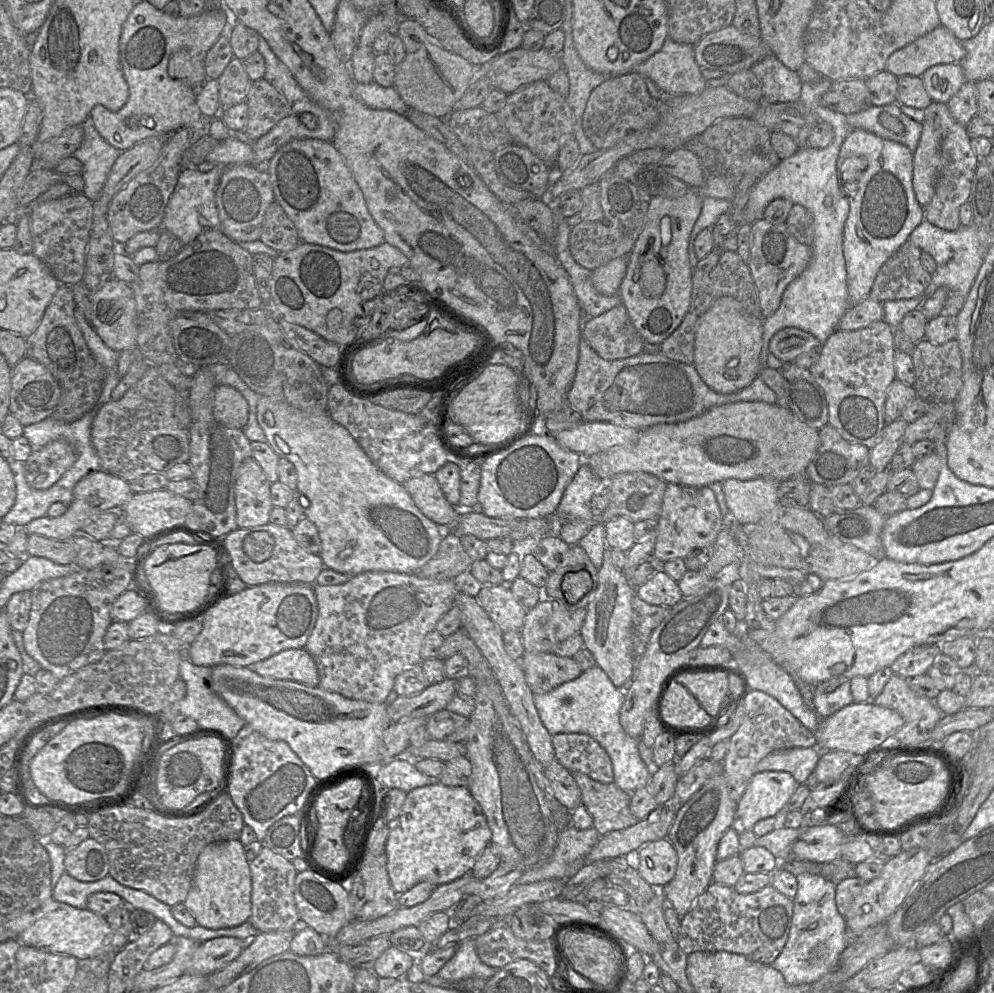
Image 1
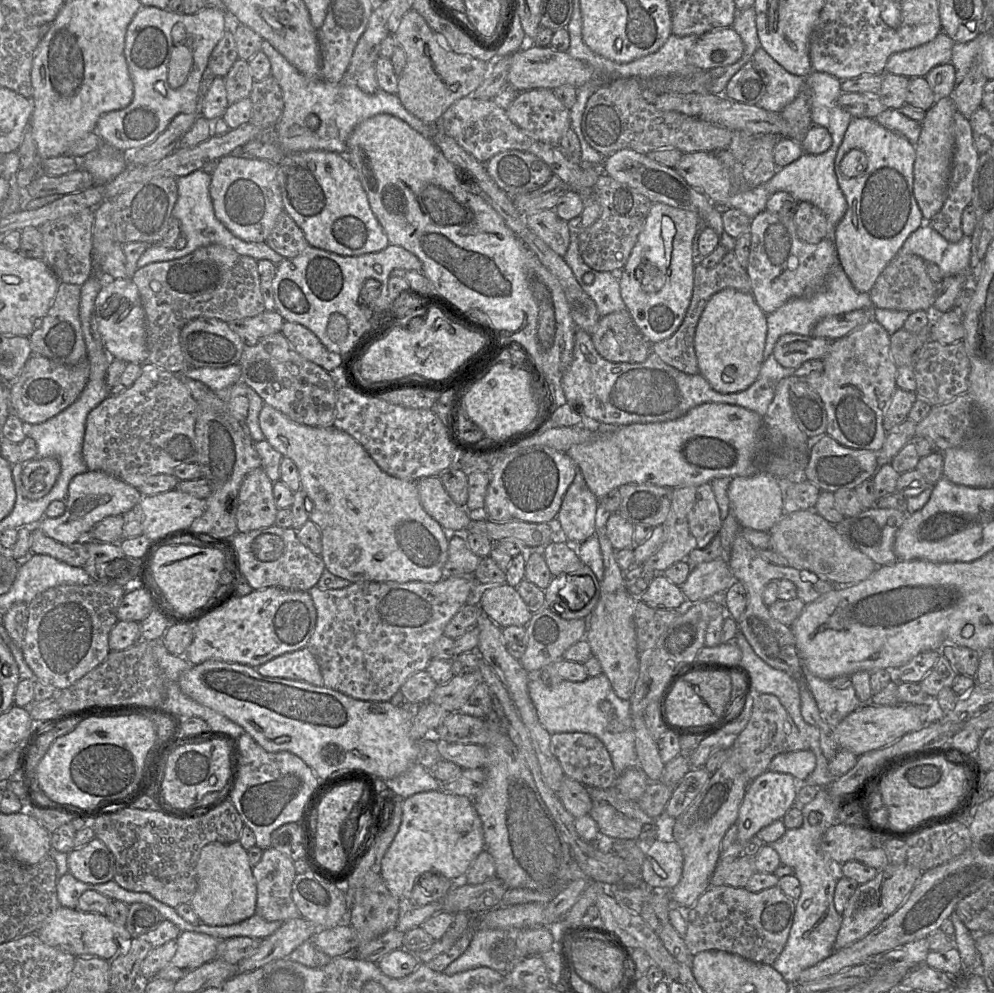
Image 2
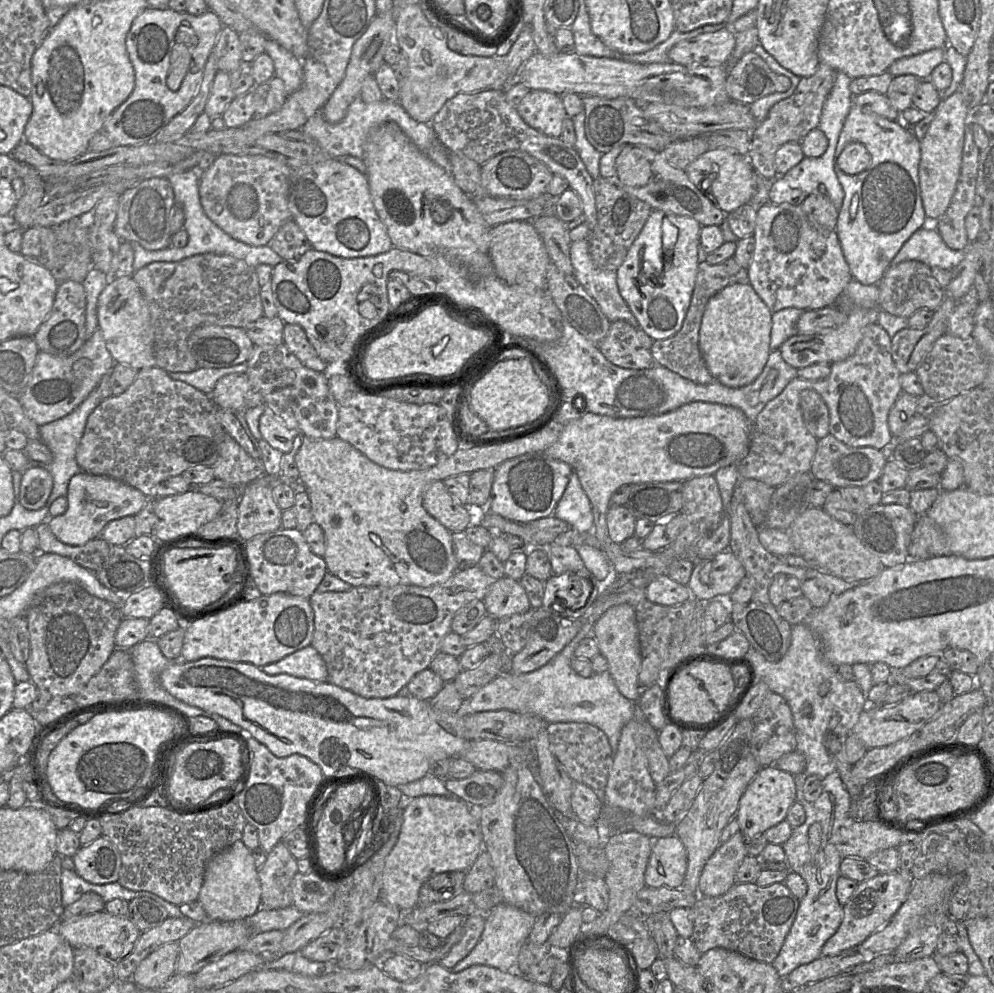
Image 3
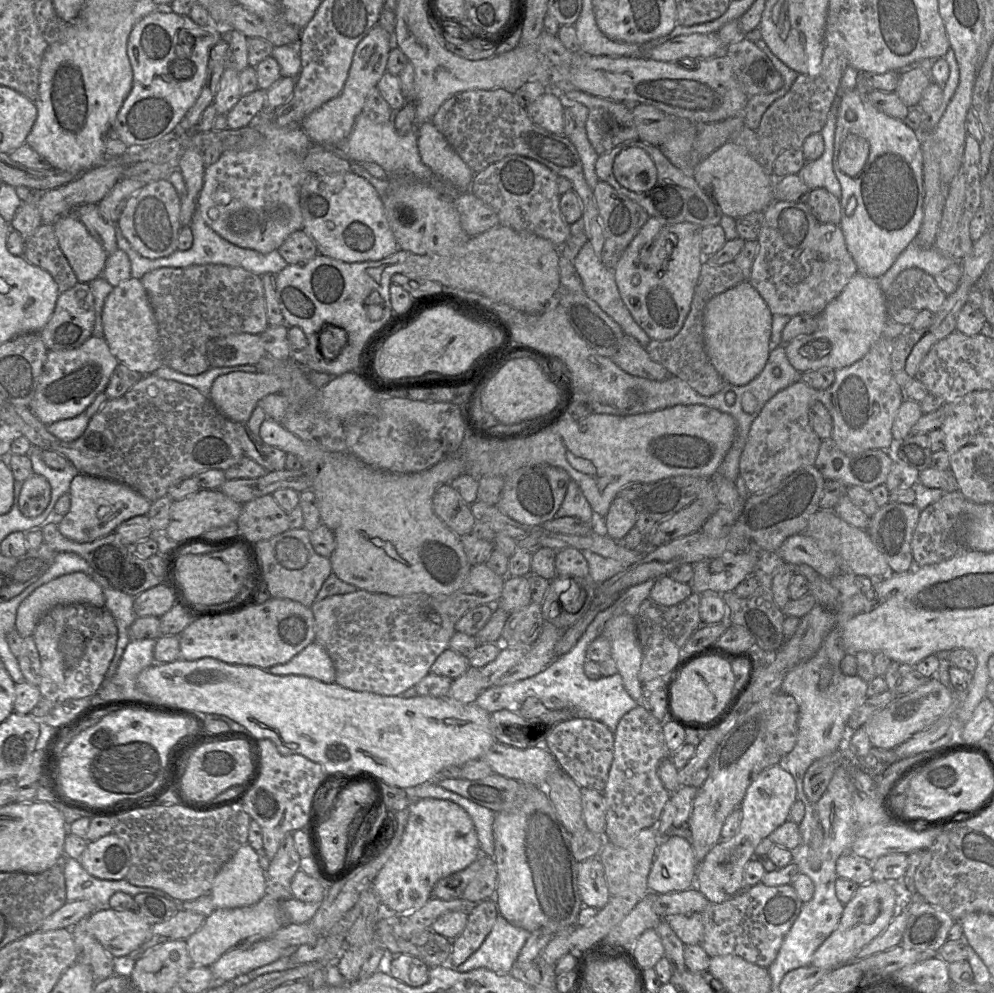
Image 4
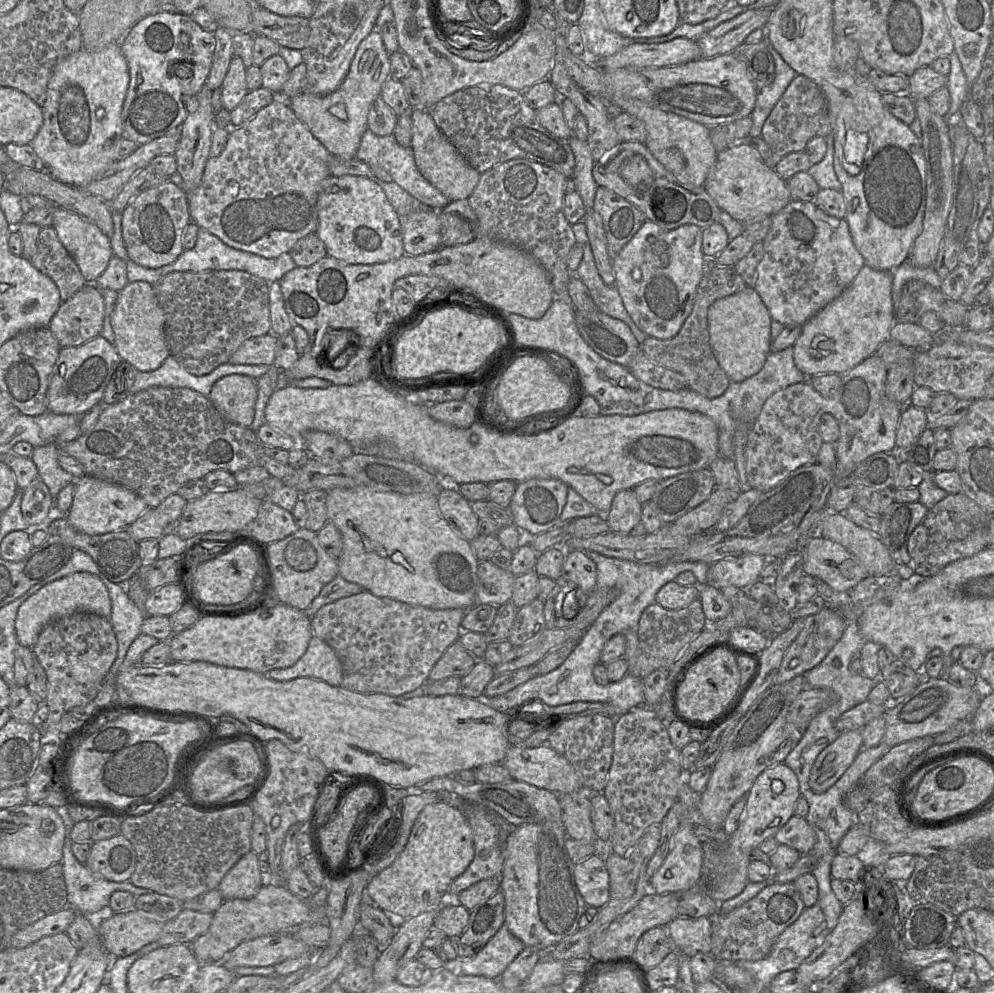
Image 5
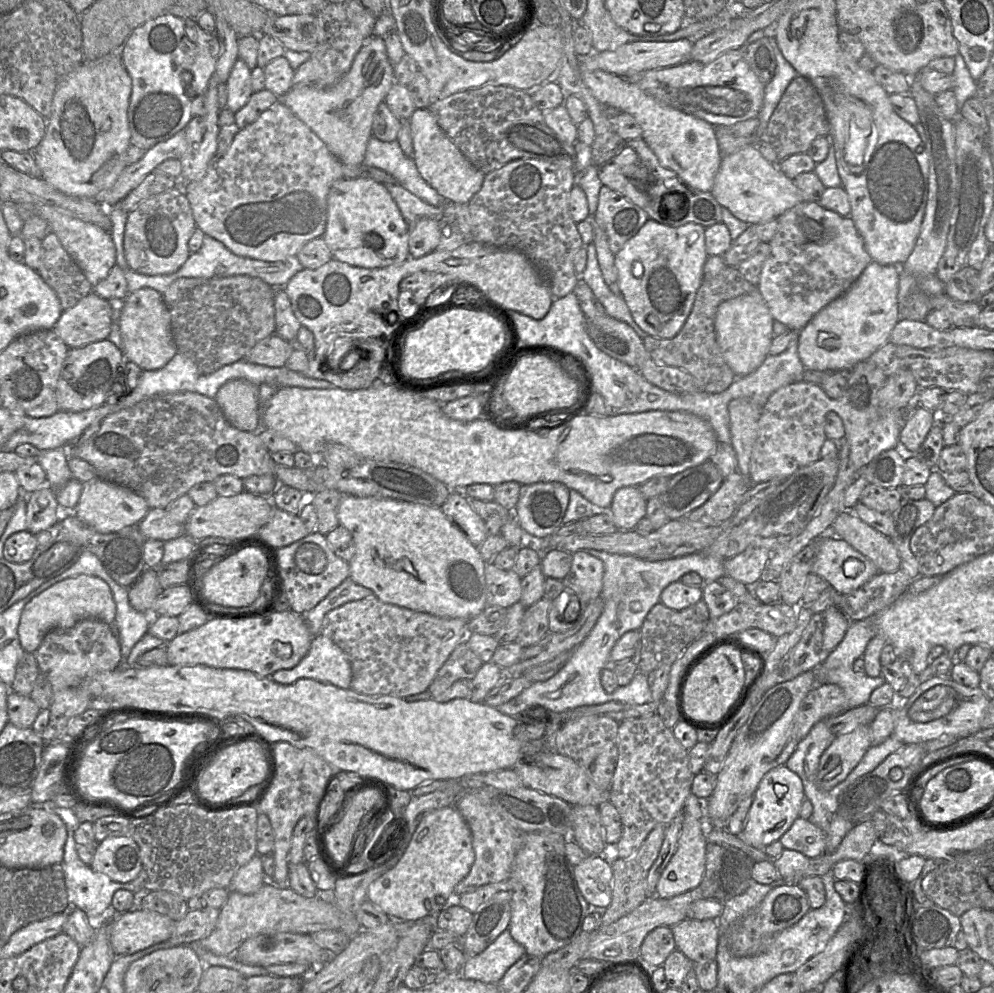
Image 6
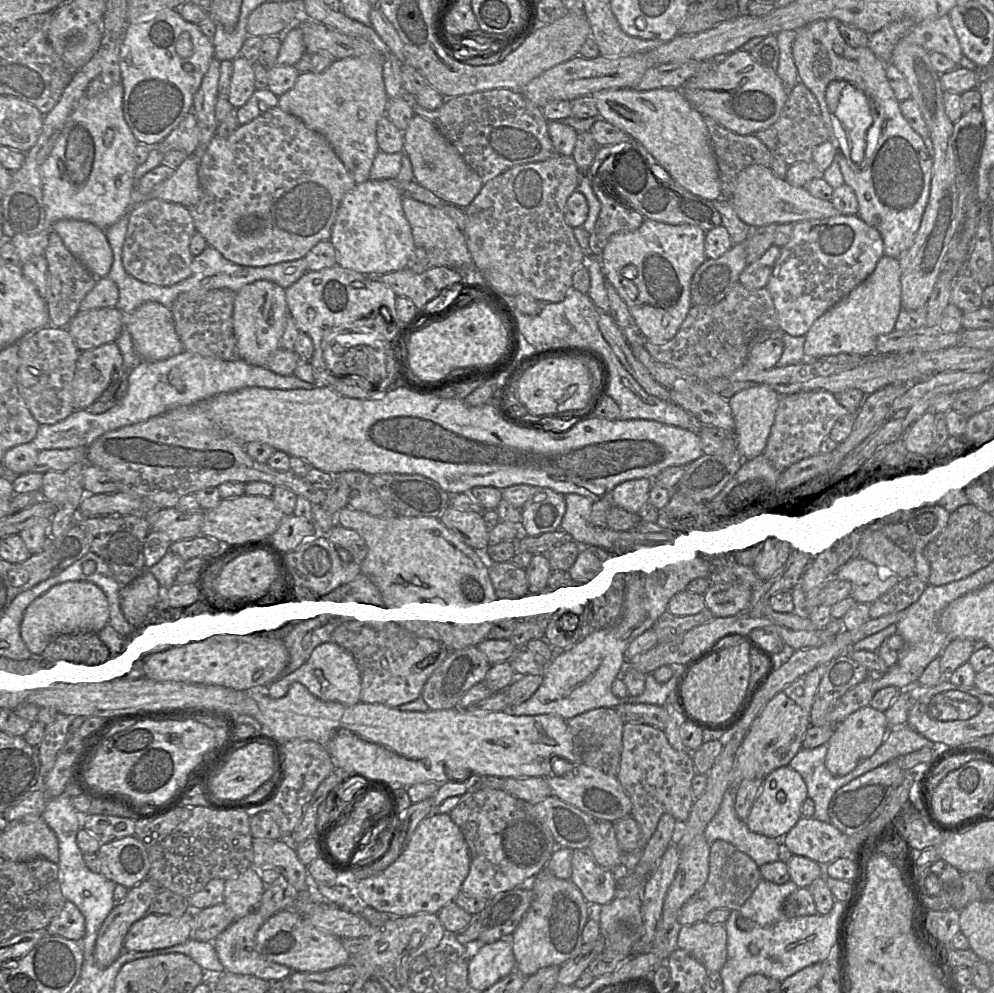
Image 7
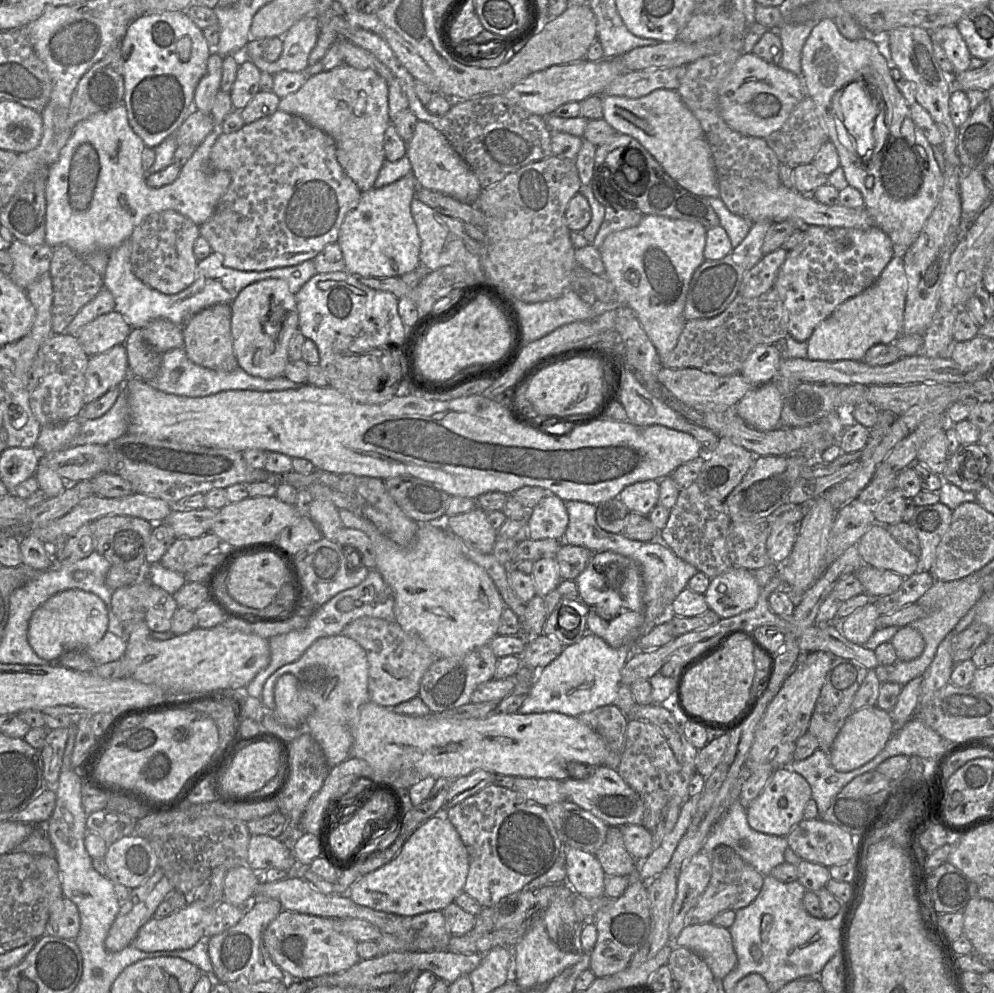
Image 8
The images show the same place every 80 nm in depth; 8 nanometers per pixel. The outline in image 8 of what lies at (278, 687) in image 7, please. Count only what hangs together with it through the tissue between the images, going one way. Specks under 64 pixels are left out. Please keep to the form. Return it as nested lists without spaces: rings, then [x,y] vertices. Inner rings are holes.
[[[342,634],[317,639],[297,661],[282,666],[267,679],[263,687],[261,702],[269,711],[274,711],[276,706],[275,684],[282,675],[287,673],[293,674],[297,678],[300,697],[313,705],[313,713],[305,721],[305,729],[319,744],[330,769],[334,768],[351,756],[353,745],[351,719],[362,704],[370,701],[368,692],[369,663],[366,651],[357,641]]]

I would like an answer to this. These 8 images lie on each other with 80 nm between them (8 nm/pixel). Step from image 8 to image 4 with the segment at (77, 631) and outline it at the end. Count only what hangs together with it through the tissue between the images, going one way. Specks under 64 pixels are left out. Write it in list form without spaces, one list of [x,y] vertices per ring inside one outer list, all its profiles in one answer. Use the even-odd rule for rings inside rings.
[[[83,572],[66,574],[40,586],[18,607],[15,628],[22,638],[32,636],[41,617],[59,604],[84,603],[95,607],[105,607],[105,596],[101,586]]]

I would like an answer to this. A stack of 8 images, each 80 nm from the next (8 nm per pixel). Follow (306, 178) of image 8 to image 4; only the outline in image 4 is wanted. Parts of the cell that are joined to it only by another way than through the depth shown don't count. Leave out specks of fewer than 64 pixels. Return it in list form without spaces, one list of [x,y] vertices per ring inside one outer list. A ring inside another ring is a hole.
[[[260,111],[249,123],[262,136],[262,144],[249,150],[228,150],[204,172],[203,187],[197,198],[197,211],[205,223],[222,238],[241,248],[266,254],[278,250],[286,238],[303,227],[299,190],[309,175],[303,157],[313,144],[300,127],[280,127],[272,120],[273,111]]]

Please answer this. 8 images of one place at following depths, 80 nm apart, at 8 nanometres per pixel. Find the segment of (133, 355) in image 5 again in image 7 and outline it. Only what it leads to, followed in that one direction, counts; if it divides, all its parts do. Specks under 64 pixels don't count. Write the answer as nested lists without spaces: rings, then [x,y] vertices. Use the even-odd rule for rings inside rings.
[[[145,302],[129,316],[126,316],[126,329],[131,335],[135,353],[142,361],[164,360],[185,350],[175,331],[170,309],[158,302]]]

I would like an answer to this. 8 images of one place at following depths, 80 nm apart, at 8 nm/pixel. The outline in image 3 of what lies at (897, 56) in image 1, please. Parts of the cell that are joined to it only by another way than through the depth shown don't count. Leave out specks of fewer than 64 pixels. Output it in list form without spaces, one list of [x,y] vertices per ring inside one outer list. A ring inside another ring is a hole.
[[[935,48],[897,59],[889,66],[887,72],[893,77],[911,74],[919,80],[929,79],[934,68],[945,61],[945,52],[945,48]]]

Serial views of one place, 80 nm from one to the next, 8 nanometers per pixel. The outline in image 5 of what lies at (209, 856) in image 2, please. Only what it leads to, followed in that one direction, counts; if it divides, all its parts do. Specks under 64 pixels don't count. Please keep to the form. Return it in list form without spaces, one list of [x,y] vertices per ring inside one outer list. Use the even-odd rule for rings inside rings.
[[[254,851],[246,853],[222,878],[218,890],[225,900],[250,899],[263,886],[263,874]]]

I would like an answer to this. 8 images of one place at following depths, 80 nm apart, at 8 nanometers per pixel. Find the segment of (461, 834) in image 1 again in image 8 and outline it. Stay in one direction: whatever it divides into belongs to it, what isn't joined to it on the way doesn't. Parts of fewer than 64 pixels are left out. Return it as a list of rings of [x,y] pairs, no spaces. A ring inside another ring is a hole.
[[[435,815],[415,830],[394,859],[359,878],[347,894],[358,905],[400,916],[443,911],[464,891],[469,867],[469,854],[456,828],[445,815]]]

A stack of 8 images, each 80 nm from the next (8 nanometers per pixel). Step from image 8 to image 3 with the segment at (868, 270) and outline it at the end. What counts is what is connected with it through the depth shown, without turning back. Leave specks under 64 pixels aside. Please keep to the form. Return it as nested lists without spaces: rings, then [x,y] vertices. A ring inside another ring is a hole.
[[[770,201],[757,210],[749,284],[772,313],[788,307],[817,310],[836,305],[853,279],[836,230],[817,230],[801,206]]]

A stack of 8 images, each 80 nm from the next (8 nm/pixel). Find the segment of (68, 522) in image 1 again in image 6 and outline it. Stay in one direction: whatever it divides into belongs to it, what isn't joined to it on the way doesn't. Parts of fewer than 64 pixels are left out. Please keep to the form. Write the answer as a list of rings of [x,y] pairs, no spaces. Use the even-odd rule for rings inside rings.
[[[96,478],[83,483],[81,496],[73,514],[95,531],[108,534],[130,525],[139,524],[146,516],[149,507],[141,496],[133,491]]]

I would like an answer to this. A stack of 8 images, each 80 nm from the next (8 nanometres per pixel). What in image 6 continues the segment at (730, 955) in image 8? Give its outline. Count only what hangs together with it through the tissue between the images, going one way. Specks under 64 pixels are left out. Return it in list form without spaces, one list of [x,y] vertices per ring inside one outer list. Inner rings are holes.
[[[686,918],[671,927],[676,949],[693,962],[716,959],[720,928],[717,920]]]

